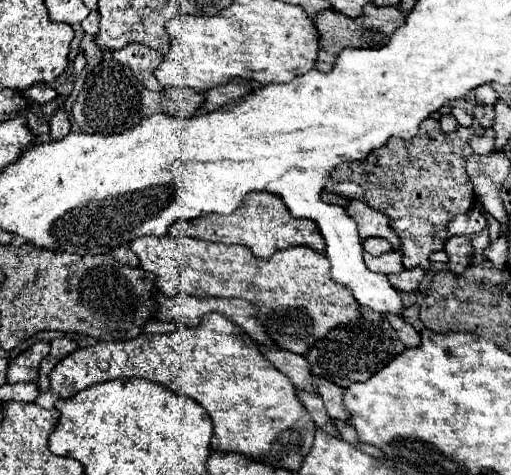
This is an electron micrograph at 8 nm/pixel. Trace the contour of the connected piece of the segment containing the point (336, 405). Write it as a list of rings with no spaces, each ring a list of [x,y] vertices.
[[[313,376],[313,382],[317,386],[319,396],[325,402],[327,414],[331,418],[337,418],[337,420],[347,420],[349,414],[345,414],[345,408],[343,408],[343,388],[339,388],[337,384],[325,380],[323,376]]]

